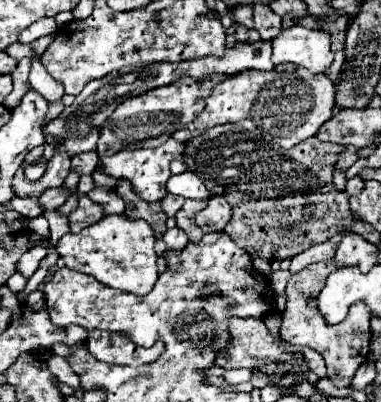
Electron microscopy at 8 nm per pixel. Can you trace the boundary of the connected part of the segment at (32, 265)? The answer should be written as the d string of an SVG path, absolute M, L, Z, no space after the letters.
M40 240L34 248L30 248L30 250L28 250L20 260L18 260L16 270L18 270L26 280L28 280L28 278L38 270L38 266L40 266L42 258L48 254L46 244L48 244L48 240Z

